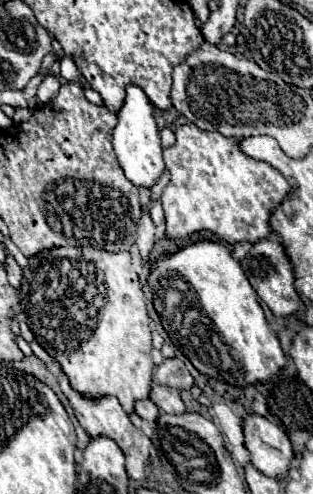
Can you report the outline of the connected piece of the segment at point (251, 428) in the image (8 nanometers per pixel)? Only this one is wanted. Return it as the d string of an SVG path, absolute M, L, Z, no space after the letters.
M246 414L242 420L242 428L250 462L266 476L284 476L294 458L292 444L286 432L258 414Z

